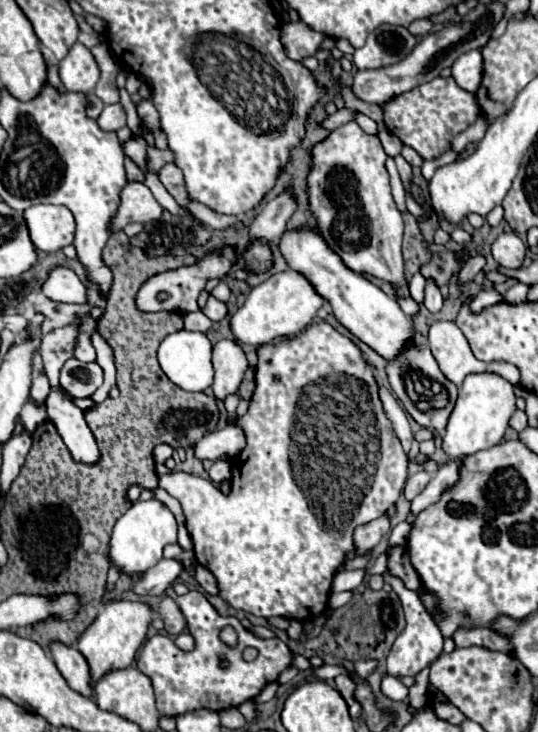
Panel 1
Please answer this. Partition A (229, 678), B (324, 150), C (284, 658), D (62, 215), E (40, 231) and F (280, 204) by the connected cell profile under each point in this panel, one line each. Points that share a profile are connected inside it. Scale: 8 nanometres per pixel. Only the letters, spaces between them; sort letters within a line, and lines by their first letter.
A C
B
D E
F

